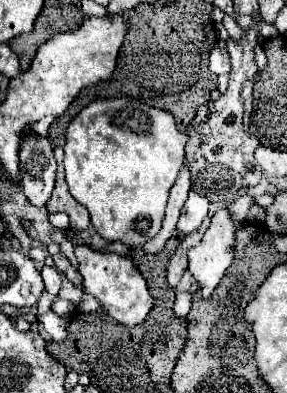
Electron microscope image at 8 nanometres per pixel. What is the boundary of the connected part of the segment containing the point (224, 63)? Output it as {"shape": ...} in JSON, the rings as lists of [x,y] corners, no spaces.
{"shape":[[[218,41],[210,52],[208,68],[214,74],[230,72],[230,54],[226,50],[226,42]]]}

